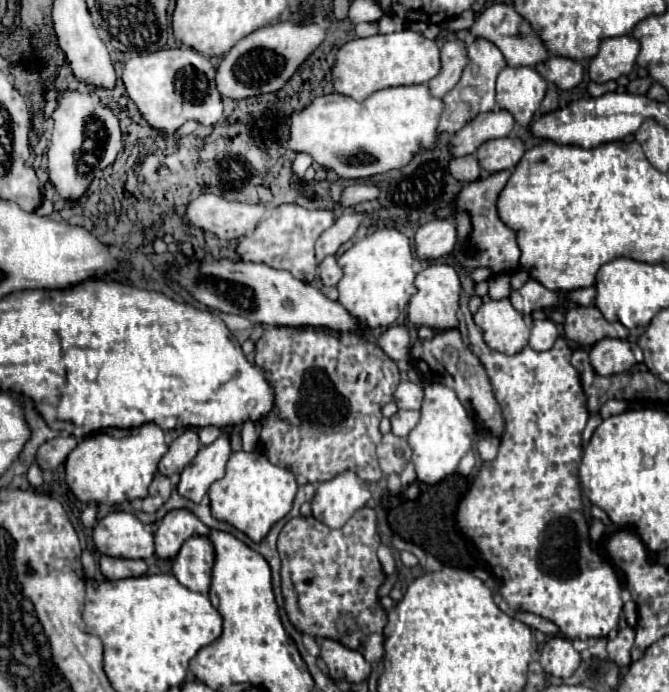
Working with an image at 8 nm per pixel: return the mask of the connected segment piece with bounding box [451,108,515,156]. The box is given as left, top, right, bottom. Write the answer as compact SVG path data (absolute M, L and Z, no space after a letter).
M495 108L487 114L479 114L467 126L463 126L463 130L459 130L455 134L455 138L451 142L451 146L453 146L451 154L453 156L473 154L473 152L477 152L477 148L483 142L509 136L513 126L515 126L515 120L507 110Z

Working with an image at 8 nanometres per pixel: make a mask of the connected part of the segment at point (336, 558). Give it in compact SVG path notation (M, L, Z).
M371 508L357 510L353 518L339 530L323 526L313 516L291 518L281 530L277 540L277 549L281 558L281 590L290 622L293 622L295 628L301 632L313 634L317 638L331 638L343 642L343 646L351 650L359 650L369 664L379 662L383 656L385 610L379 606L379 598L377 598L377 588L383 584L383 572L377 560L379 544L381 540L375 526L375 510Z

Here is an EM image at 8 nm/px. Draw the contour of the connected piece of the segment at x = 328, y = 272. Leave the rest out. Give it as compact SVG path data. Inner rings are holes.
M327 256L319 264L319 276L325 286L337 286L337 282L341 280L341 268L339 268L335 256Z

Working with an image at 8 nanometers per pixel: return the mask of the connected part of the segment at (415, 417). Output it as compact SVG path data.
M399 410L395 416L391 416L391 426L393 434L397 436L407 436L419 422L421 412L419 410Z

